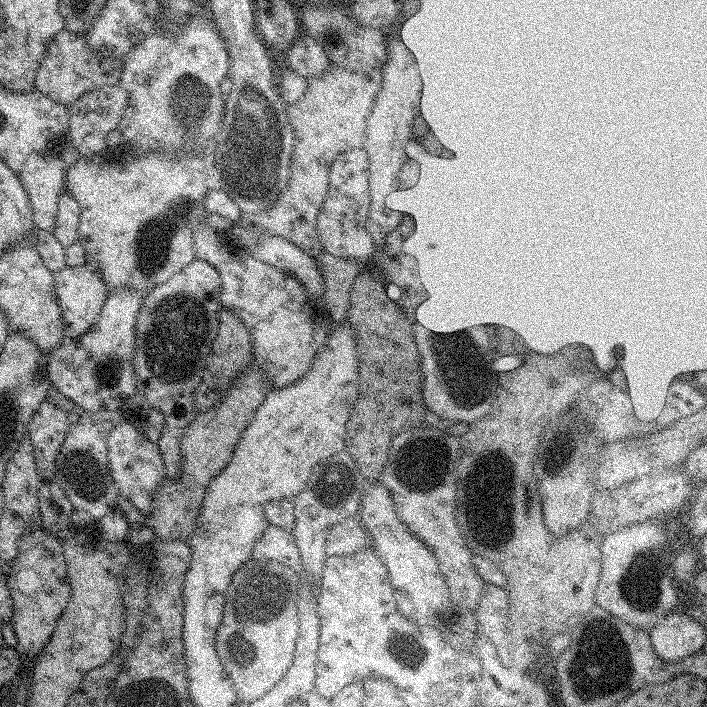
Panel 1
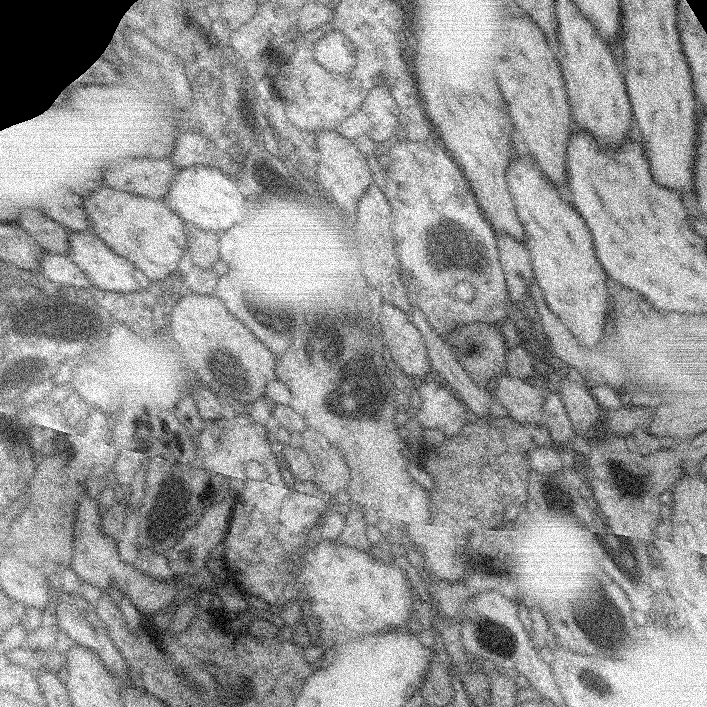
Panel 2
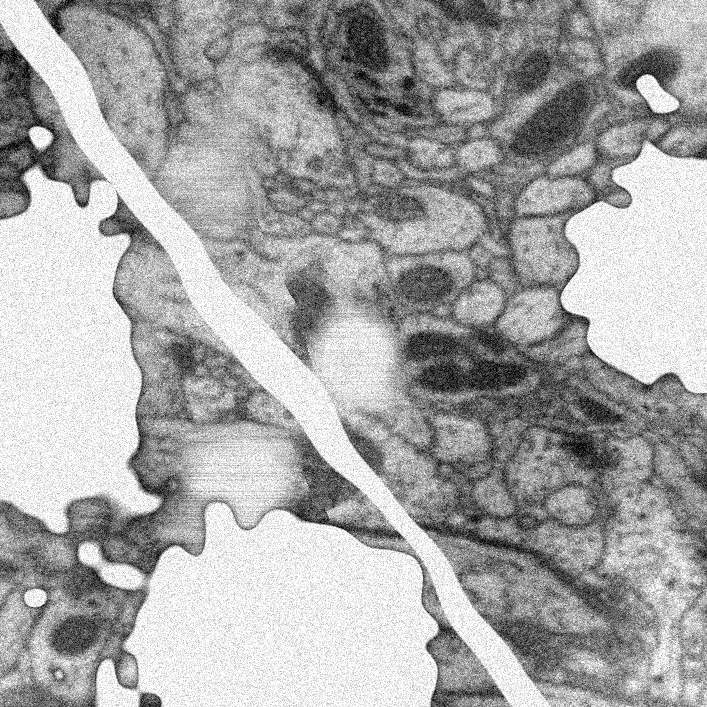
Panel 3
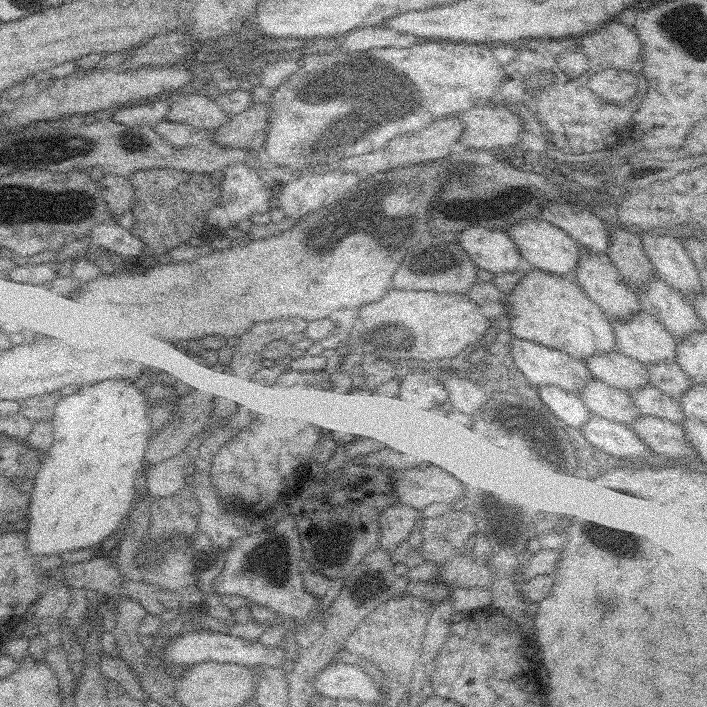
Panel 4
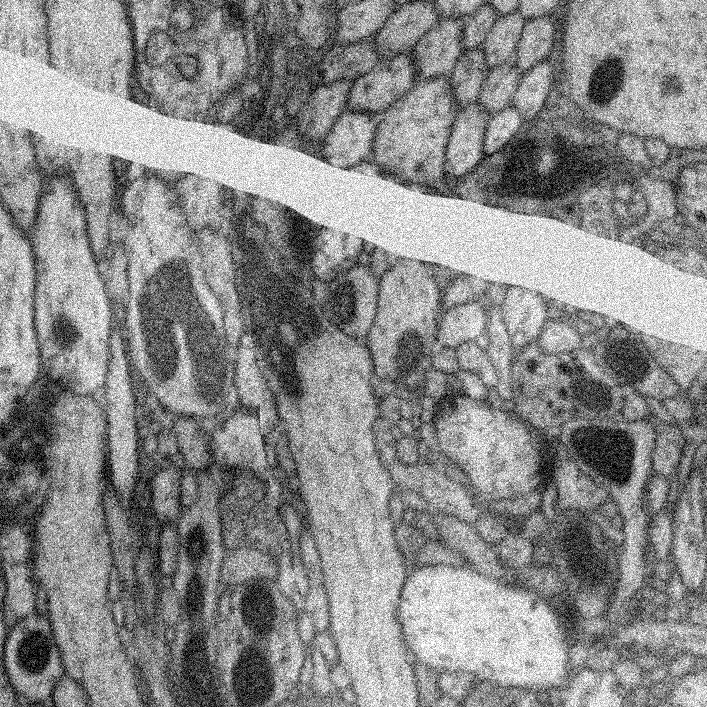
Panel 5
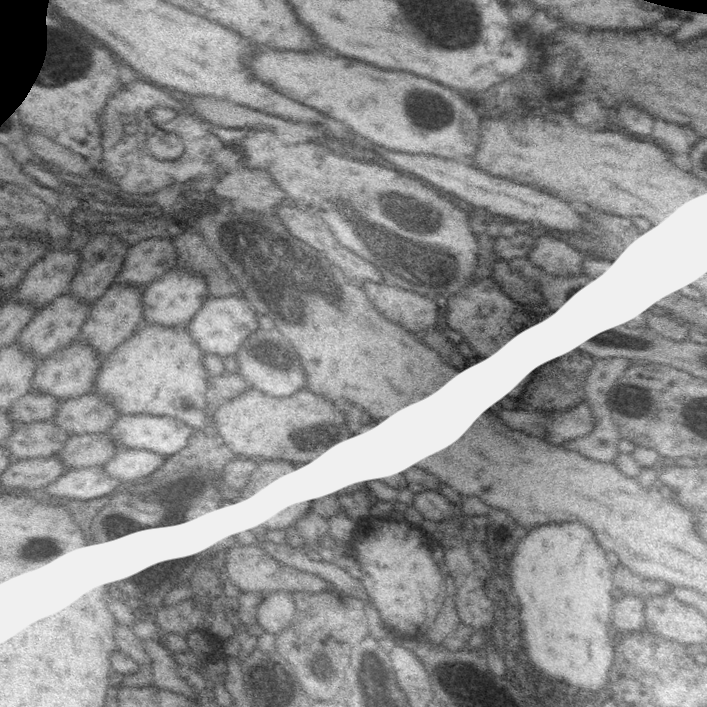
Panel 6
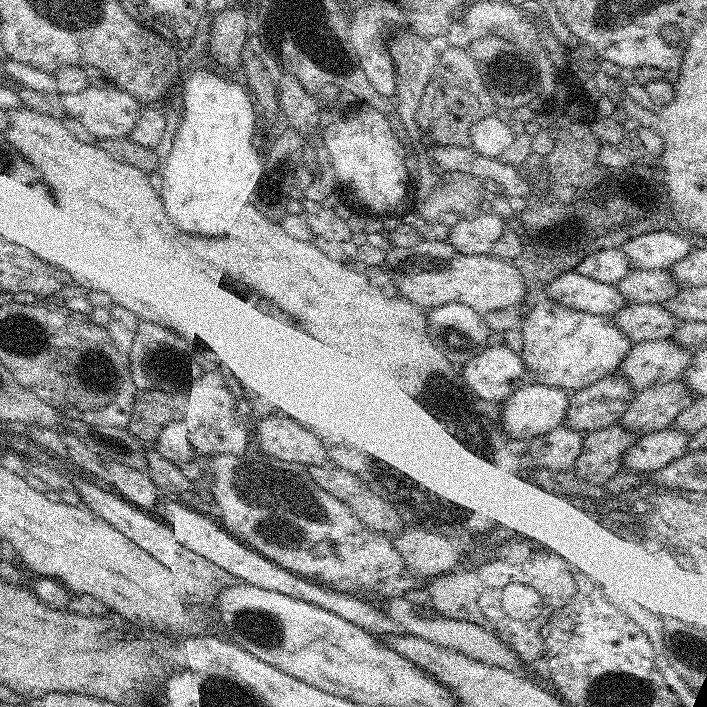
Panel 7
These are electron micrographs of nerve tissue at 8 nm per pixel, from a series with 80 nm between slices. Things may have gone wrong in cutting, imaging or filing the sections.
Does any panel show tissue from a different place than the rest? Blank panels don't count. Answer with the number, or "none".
1

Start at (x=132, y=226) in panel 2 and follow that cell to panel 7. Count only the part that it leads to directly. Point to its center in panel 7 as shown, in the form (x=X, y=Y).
(x=570, y=348)

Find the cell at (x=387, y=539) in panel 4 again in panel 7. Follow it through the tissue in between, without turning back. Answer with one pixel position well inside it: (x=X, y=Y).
(x=492, y=137)

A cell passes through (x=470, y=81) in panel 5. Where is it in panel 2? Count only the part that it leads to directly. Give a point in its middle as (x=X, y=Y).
(x=64, y=207)

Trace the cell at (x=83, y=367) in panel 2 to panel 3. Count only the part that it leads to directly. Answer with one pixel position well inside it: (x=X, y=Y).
(x=462, y=107)

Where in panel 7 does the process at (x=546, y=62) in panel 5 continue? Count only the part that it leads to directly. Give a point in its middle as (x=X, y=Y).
(x=653, y=250)

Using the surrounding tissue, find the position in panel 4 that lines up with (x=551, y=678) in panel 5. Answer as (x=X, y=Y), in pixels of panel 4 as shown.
(x=48, y=526)

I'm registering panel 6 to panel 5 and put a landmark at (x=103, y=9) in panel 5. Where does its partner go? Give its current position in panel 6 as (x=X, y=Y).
(x=143, y=51)

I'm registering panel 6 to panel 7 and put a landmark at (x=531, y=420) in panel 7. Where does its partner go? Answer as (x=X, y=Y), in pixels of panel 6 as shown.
(x=186, y=280)

